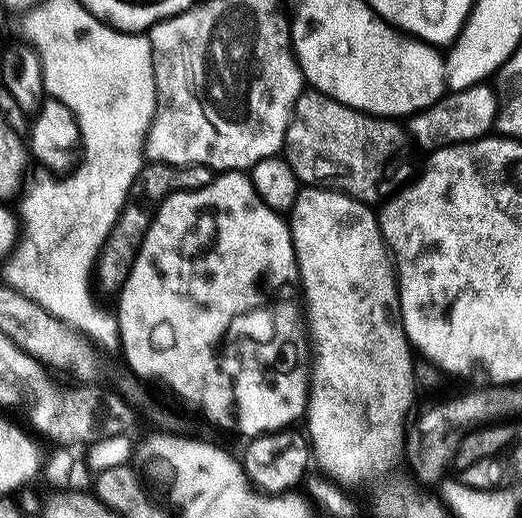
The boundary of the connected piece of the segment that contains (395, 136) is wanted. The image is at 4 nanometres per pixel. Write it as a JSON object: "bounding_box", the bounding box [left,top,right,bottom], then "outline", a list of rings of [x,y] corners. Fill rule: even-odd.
{"bounding_box":[282,88,406,203],"outline":[[[309,88],[301,93],[292,112],[288,130],[284,136],[282,156],[290,163],[294,175],[308,187],[335,189],[346,193],[355,201],[372,203],[380,189],[380,180],[384,177],[384,168],[392,161],[392,156],[399,151],[406,141],[406,129],[399,120],[378,117],[370,113],[361,113],[348,105],[338,103],[338,99],[328,97],[317,89]]]}

